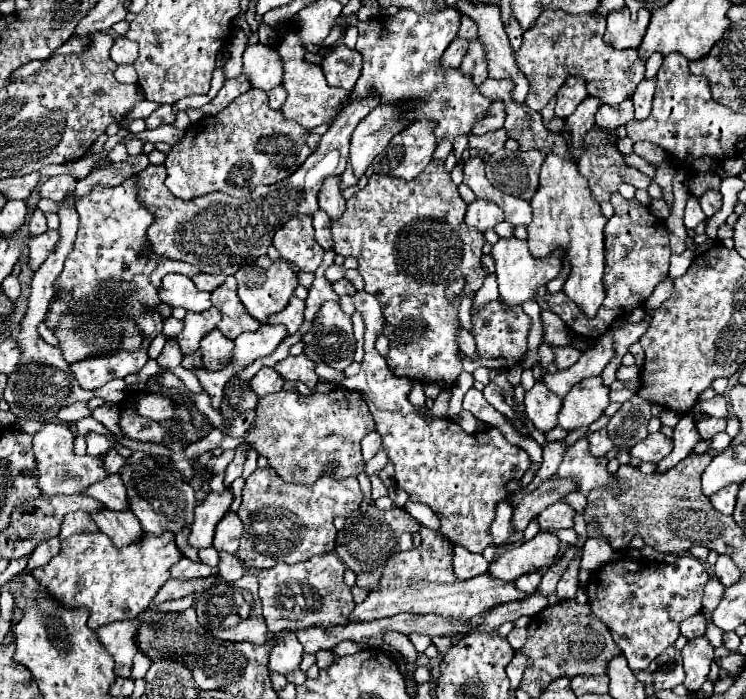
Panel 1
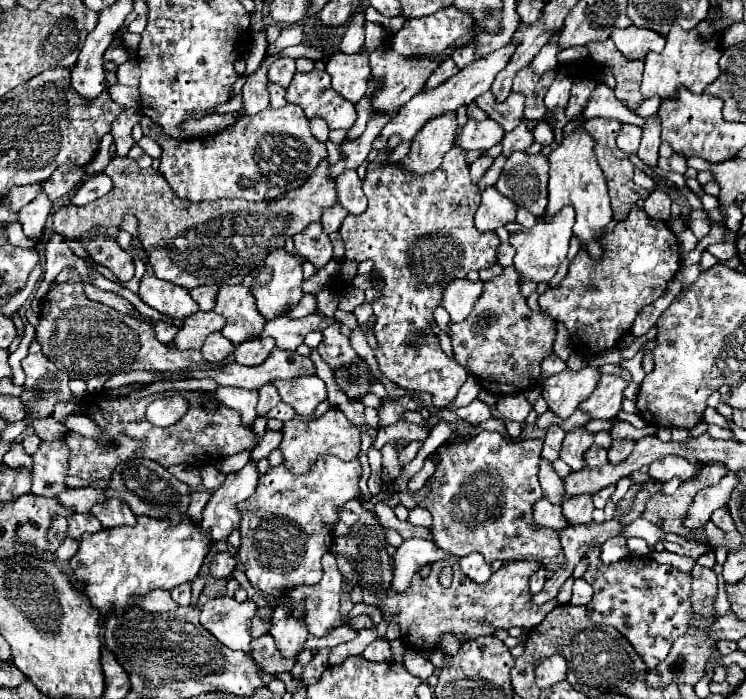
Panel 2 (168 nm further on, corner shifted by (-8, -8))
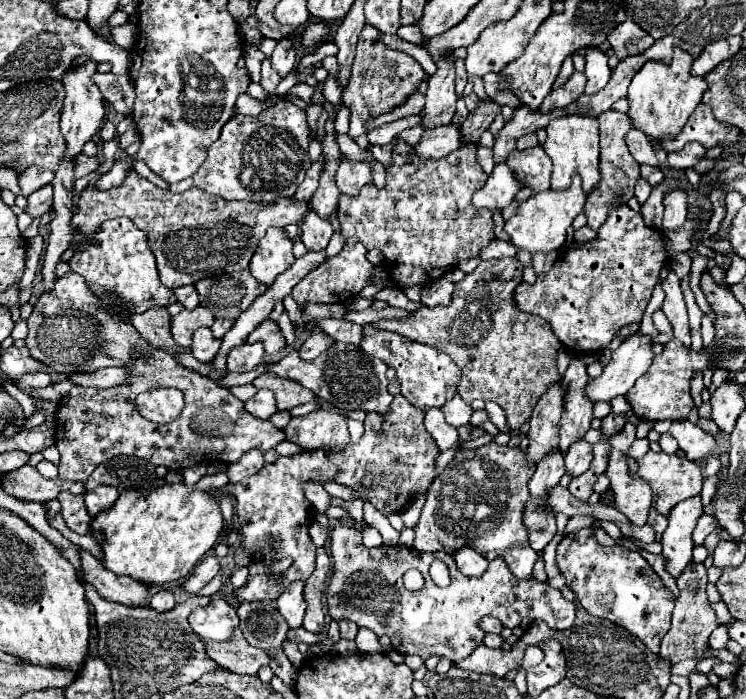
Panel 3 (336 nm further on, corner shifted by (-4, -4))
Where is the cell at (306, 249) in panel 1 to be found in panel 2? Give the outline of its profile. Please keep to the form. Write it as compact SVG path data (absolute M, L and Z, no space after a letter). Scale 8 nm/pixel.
M310 223L304 231L294 235L294 245L298 257L310 261L318 269L332 259L332 243L320 223Z

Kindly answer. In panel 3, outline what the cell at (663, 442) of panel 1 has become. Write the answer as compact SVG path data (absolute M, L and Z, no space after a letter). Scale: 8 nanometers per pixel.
M648 451L638 459L638 465L638 475L648 481L654 495L658 495L656 509L664 515L668 515L676 503L698 495L702 489L702 469L690 459L668 455L664 451Z

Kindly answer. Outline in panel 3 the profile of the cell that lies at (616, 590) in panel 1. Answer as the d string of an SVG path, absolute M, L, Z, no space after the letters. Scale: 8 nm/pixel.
M590 527L568 533L558 545L558 567L578 597L582 607L596 617L606 617L636 635L652 653L658 653L660 641L670 629L670 617L676 595L664 585L650 563L632 549L614 545L604 547L596 541Z

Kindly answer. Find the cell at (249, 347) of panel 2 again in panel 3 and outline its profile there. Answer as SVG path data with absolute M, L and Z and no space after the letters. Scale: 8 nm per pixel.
M244 343L228 353L228 371L245 373L262 363L264 347L260 343Z

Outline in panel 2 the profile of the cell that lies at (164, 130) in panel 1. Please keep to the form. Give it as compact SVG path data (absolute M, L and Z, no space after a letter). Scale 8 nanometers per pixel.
M122 109L122 113L112 121L112 137L116 145L115 156L124 157L128 155L130 147L136 143L132 139L132 127L140 121L140 113L136 109Z

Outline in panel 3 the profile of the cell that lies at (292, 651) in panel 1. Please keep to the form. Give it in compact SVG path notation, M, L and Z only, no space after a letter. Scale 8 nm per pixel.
M294 581L280 597L278 597L278 611L280 615L288 621L290 629L298 629L302 627L302 619L304 619L304 611L306 611L306 603L302 597L302 581Z

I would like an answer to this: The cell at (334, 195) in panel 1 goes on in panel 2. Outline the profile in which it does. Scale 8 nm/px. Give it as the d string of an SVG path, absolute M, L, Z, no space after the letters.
M348 169L346 173L336 177L336 191L338 201L342 207L348 209L352 215L360 215L366 209L366 195L362 193L362 181L354 169Z

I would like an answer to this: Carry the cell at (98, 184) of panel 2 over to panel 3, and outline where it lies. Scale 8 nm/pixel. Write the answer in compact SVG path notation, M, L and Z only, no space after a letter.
M116 161L114 167L112 167L110 171L106 171L106 173L96 181L96 189L106 191L106 189L112 189L112 187L122 185L128 167L132 167L132 165L128 165L128 163L124 163L124 161Z

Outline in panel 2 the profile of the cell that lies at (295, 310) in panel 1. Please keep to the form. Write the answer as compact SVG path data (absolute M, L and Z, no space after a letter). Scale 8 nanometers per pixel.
M312 313L302 319L290 319L290 317L276 317L272 321L266 321L262 337L272 337L276 341L278 349L294 351L298 345L304 343L304 337L310 331L324 331L324 327L332 325L334 319L324 319L320 313Z

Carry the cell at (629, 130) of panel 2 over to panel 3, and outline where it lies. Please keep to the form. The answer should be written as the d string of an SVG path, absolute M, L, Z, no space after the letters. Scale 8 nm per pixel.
M630 129L628 133L626 133L626 147L628 147L628 151L632 153L632 157L638 161L638 163L646 163L646 165L658 165L658 161L656 161L656 155L654 155L654 149L652 149L652 145L648 143L648 139L646 139L646 135L642 133L642 131L638 131L638 129Z

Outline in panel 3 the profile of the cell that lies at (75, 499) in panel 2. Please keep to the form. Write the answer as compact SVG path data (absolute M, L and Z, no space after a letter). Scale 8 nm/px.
M24 465L12 473L8 473L2 481L4 491L14 495L16 499L22 501L40 501L48 503L56 499L62 491L70 491L72 495L86 495L84 483L74 483L74 481L62 481L62 479L44 479L36 467Z

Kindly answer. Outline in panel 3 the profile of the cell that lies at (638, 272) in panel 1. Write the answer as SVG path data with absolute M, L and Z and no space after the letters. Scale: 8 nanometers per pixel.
M620 205L618 209L614 209L614 213L610 213L610 217L600 227L598 237L594 241L588 243L574 241L568 253L554 263L550 273L538 275L534 285L520 283L518 289L514 291L514 299L518 301L518 309L544 317L552 325L562 345L572 353L582 355L590 351L602 351L610 345L610 341L622 327L642 319L652 289L660 279L660 269L668 265L668 259L670 255L666 251L662 231L658 231L656 227L648 227L644 223L642 213L632 211L628 205Z

